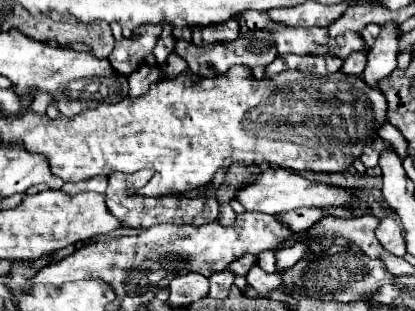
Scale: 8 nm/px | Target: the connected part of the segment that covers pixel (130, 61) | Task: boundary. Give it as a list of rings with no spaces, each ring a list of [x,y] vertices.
[[[144,25],[144,29],[136,29],[130,39],[116,41],[114,51],[108,55],[108,61],[122,75],[134,73],[144,63],[144,57],[154,49],[160,33],[162,25]]]

